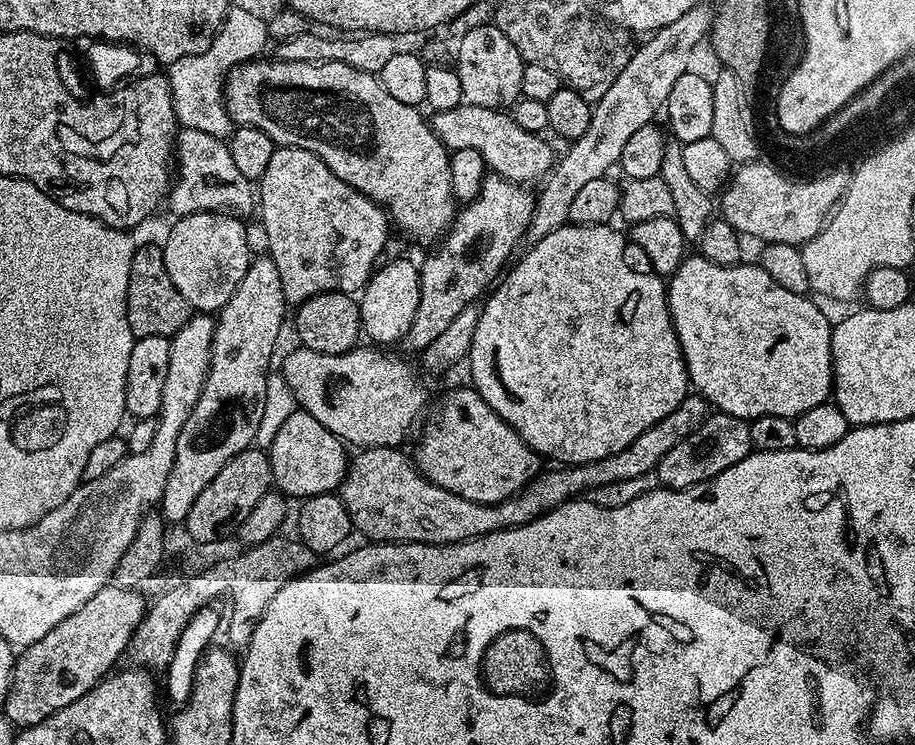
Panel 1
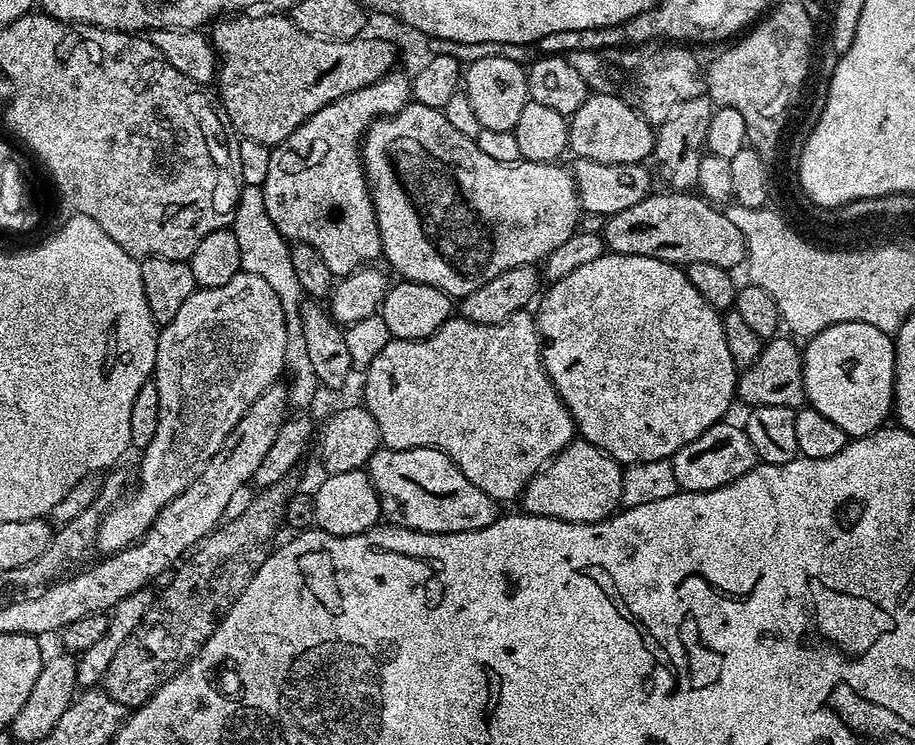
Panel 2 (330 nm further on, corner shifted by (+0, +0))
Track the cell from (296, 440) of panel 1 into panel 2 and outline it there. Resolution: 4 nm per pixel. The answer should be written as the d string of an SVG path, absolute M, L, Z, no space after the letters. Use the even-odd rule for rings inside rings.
M382 446L368 459L366 471L376 487L383 519L397 528L469 532L490 526L498 518L497 501L478 490L458 465L437 448L394 450Z

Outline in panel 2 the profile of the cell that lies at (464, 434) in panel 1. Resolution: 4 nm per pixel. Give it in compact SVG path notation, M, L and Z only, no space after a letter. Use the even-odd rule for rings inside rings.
M573 438L555 460L545 464L542 471L530 478L524 487L523 511L529 516L545 516L571 524L607 520L621 507L623 477L624 468L614 457L590 442Z

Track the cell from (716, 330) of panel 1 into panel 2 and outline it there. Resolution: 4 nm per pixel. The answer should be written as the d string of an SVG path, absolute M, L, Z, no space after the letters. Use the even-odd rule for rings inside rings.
M838 322L817 336L811 337L803 345L804 358L804 395L807 403L818 414L826 414L830 422L842 426L849 438L865 436L885 427L884 420L893 415L894 374L896 373L896 345L889 333L870 326L870 322Z

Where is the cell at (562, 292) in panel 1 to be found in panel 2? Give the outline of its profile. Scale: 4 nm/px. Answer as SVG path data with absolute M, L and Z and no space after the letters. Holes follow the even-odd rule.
M605 254L594 258L594 262L582 266L579 270L574 270L574 274L566 274L566 278L551 281L547 288L539 297L540 309L535 309L534 312L536 328L540 331L542 341L540 357L544 360L544 369L550 382L556 387L556 393L570 410L579 439L598 446L622 466L638 462L654 462L669 459L679 448L694 442L698 434L710 430L710 426L721 423L727 417L724 415L727 414L728 407L731 406L732 400L737 399L738 369L734 358L730 358L730 350L726 346L726 330L721 313L710 307L706 298L698 294L698 290L694 290L683 267L668 264L658 258Z

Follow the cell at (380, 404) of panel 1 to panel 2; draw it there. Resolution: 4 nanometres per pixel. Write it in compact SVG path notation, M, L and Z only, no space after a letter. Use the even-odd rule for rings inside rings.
M531 311L516 312L506 322L501 324L479 324L473 320L463 318L449 318L443 326L434 334L430 334L421 340L397 340L391 338L377 357L370 362L363 373L364 376L364 400L363 407L367 408L370 415L378 422L378 430L383 447L394 450L410 450L411 448L437 448L439 452L445 452L454 463L478 486L478 490L485 492L490 499L497 502L523 497L524 487L544 468L556 455L577 435L576 424L572 421L570 410L562 402L562 398L556 393L556 387L550 382L550 378L544 369L544 360L540 357L542 341L540 331L536 328L536 318Z

